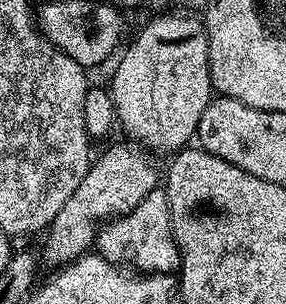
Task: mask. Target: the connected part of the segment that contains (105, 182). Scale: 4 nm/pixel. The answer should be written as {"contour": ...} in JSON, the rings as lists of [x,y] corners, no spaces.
{"contour":[[[124,143],[111,145],[98,160],[96,157],[90,163],[83,182],[75,186],[75,194],[63,202],[63,210],[49,223],[43,260],[50,264],[50,269],[60,269],[86,255],[94,247],[102,225],[118,216],[126,216],[147,194],[158,191],[159,172],[157,176],[157,164],[153,161],[156,159],[140,144]]]}

